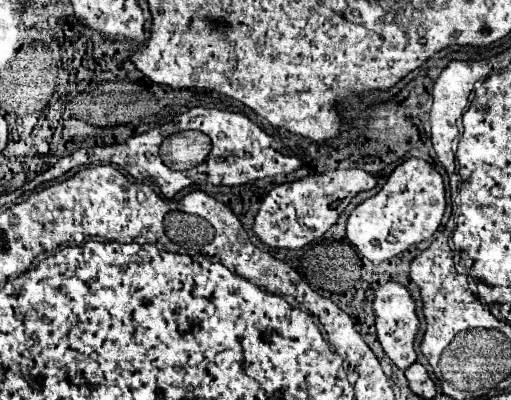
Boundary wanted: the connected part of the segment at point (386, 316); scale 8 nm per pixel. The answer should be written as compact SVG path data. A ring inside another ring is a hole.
M388 282L376 290L374 298L374 314L376 314L376 334L380 338L380 344L384 348L384 354L400 368L406 370L416 362L416 350L414 350L414 336L418 332L420 320L414 312L414 300L410 292L398 284L398 282Z

